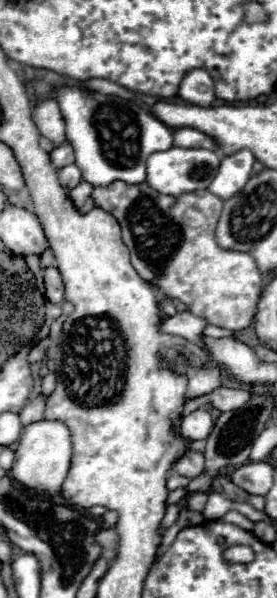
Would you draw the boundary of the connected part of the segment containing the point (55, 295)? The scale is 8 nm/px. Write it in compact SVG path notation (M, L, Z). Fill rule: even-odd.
M48 268L44 272L44 288L46 288L46 300L52 304L60 304L64 300L64 282L56 268Z

